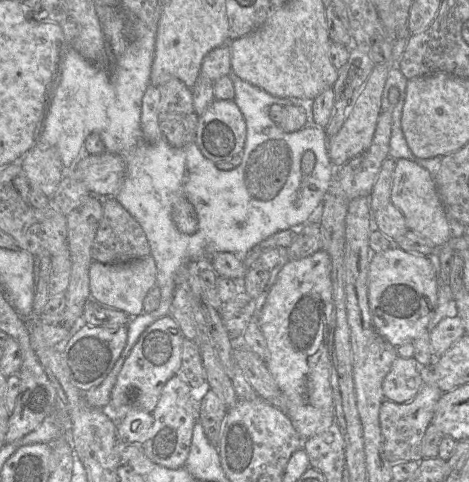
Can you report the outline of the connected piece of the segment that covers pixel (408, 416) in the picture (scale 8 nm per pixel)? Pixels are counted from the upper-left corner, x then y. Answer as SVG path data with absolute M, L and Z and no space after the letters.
M424 382L417 395L409 402L395 403L384 400L381 403L379 422L383 449L391 464L403 461L419 462L422 459L422 440L442 393L436 385Z

